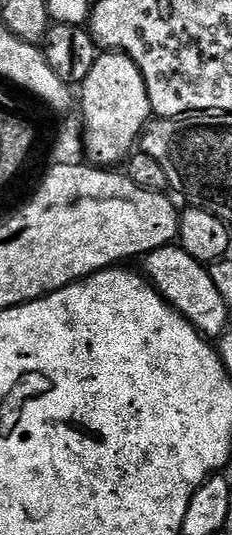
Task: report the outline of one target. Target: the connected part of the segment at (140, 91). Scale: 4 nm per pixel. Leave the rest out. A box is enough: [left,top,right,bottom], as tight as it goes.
[81,51,153,166]

